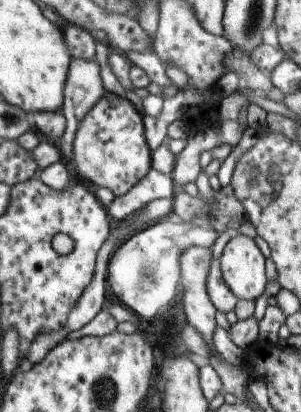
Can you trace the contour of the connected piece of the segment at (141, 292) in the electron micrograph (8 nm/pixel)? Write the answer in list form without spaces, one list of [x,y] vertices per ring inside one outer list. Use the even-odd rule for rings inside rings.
[[[173,215],[163,217],[151,226],[139,227],[116,244],[107,261],[105,283],[123,307],[147,320],[157,314],[157,308],[167,305],[179,292],[179,255],[189,247],[211,249],[216,238],[216,232],[210,225],[183,223]]]

